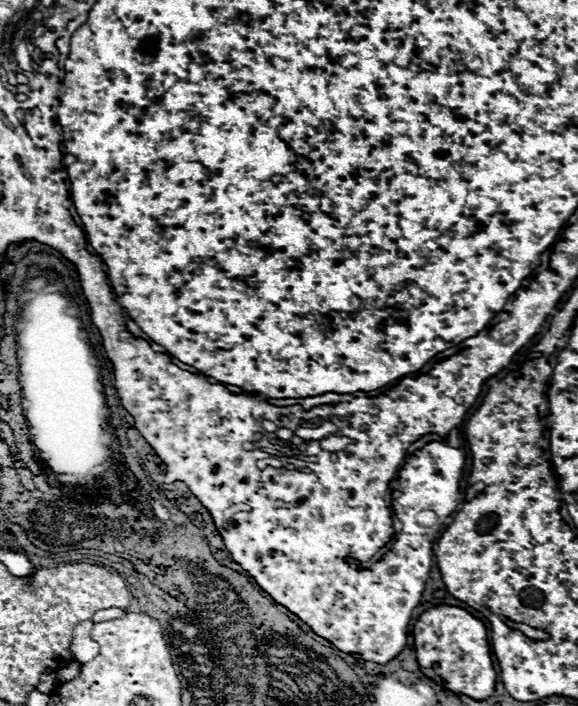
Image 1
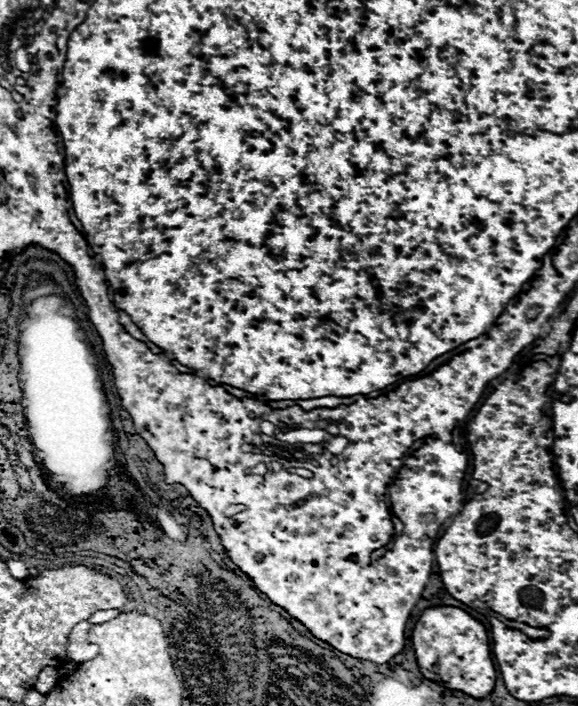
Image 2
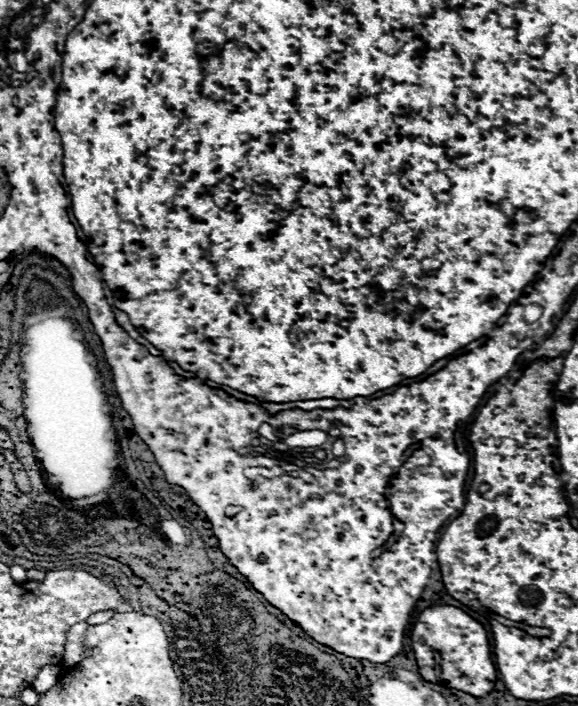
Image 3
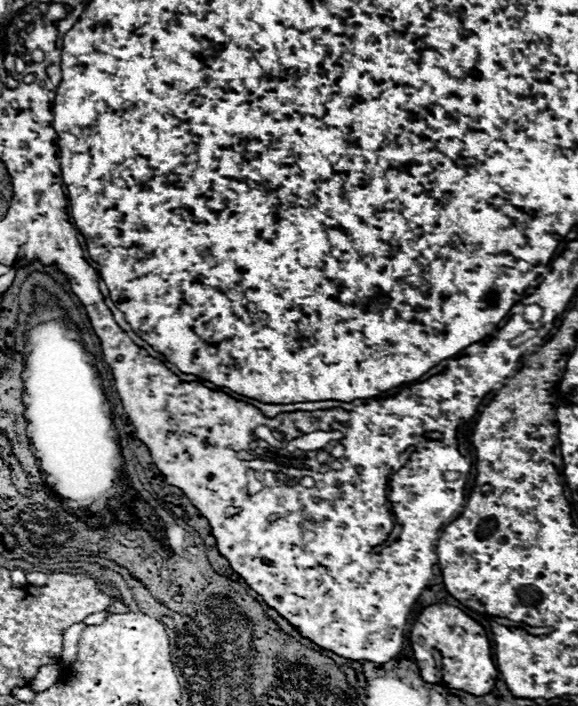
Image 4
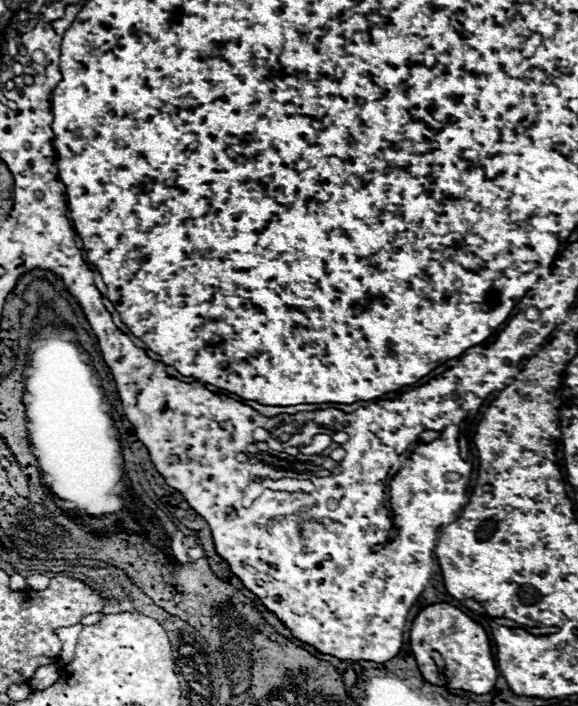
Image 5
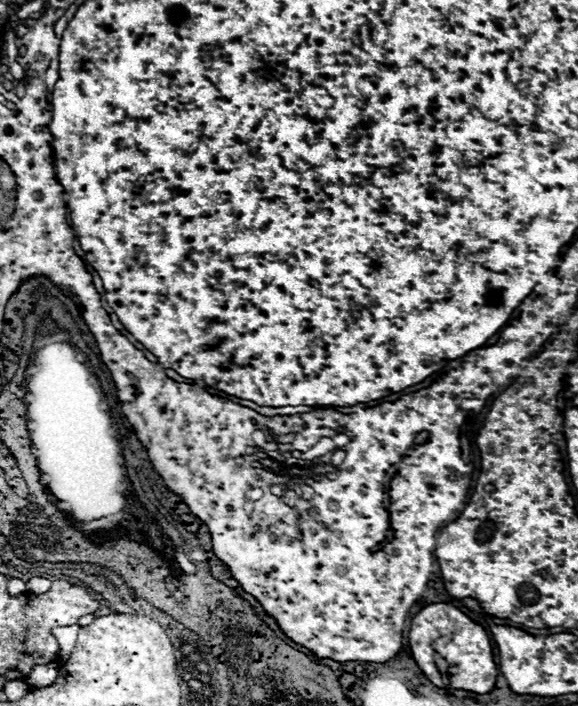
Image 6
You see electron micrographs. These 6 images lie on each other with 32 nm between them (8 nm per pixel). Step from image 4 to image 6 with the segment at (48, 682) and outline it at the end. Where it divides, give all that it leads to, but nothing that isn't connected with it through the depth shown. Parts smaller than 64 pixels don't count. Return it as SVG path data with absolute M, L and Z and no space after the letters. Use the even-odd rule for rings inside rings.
M44 664L44 666L36 666L32 674L26 678L26 682L30 688L44 688L52 684L56 678L58 678L58 668L54 664Z

